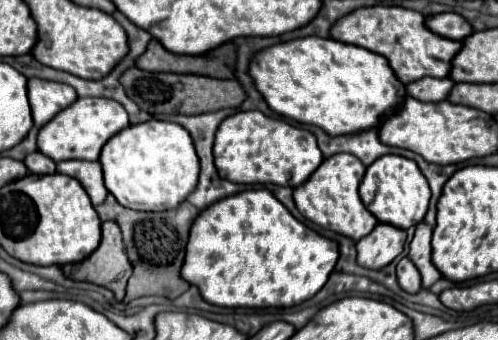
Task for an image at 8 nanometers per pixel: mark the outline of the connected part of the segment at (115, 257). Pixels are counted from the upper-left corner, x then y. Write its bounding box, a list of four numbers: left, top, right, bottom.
[84,222,132,300]

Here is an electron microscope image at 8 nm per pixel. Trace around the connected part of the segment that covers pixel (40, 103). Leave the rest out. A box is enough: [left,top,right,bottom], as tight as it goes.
[28,78,78,128]

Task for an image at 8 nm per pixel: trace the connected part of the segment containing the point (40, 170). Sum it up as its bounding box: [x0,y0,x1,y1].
[24,152,56,174]

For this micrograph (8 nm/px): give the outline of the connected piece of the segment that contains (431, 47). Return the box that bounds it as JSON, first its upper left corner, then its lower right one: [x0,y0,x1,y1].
[330,6,462,84]

